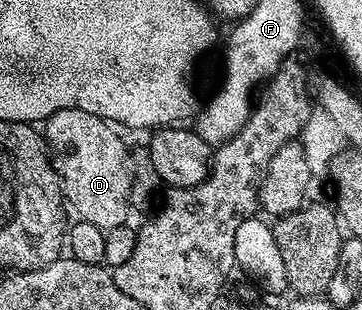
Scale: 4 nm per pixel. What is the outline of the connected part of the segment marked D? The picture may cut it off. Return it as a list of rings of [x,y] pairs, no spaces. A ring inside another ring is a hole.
[[[58,110],[46,119],[46,126],[45,141],[57,159],[66,205],[70,209],[72,206],[82,221],[105,232],[124,225],[129,218],[131,168],[129,154],[127,158],[127,150],[119,139],[120,131],[103,118],[80,110]]]

